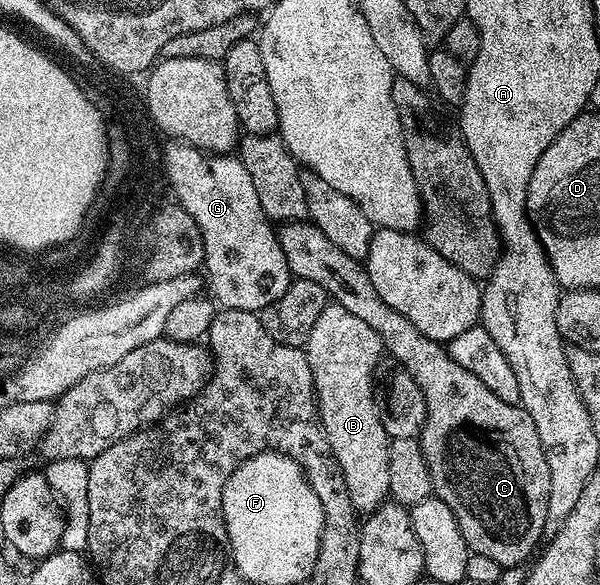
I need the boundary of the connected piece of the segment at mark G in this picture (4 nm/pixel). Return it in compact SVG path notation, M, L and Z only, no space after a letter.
M172 139L162 149L162 165L168 168L168 181L176 192L175 200L198 223L200 234L204 240L203 272L208 272L206 289L214 298L217 306L238 311L250 311L259 314L294 280L288 270L286 255L282 255L280 238L273 222L262 211L262 203L258 203L258 191L254 191L254 179L250 179L250 171L241 163L239 156L223 153L206 153L187 143Z

